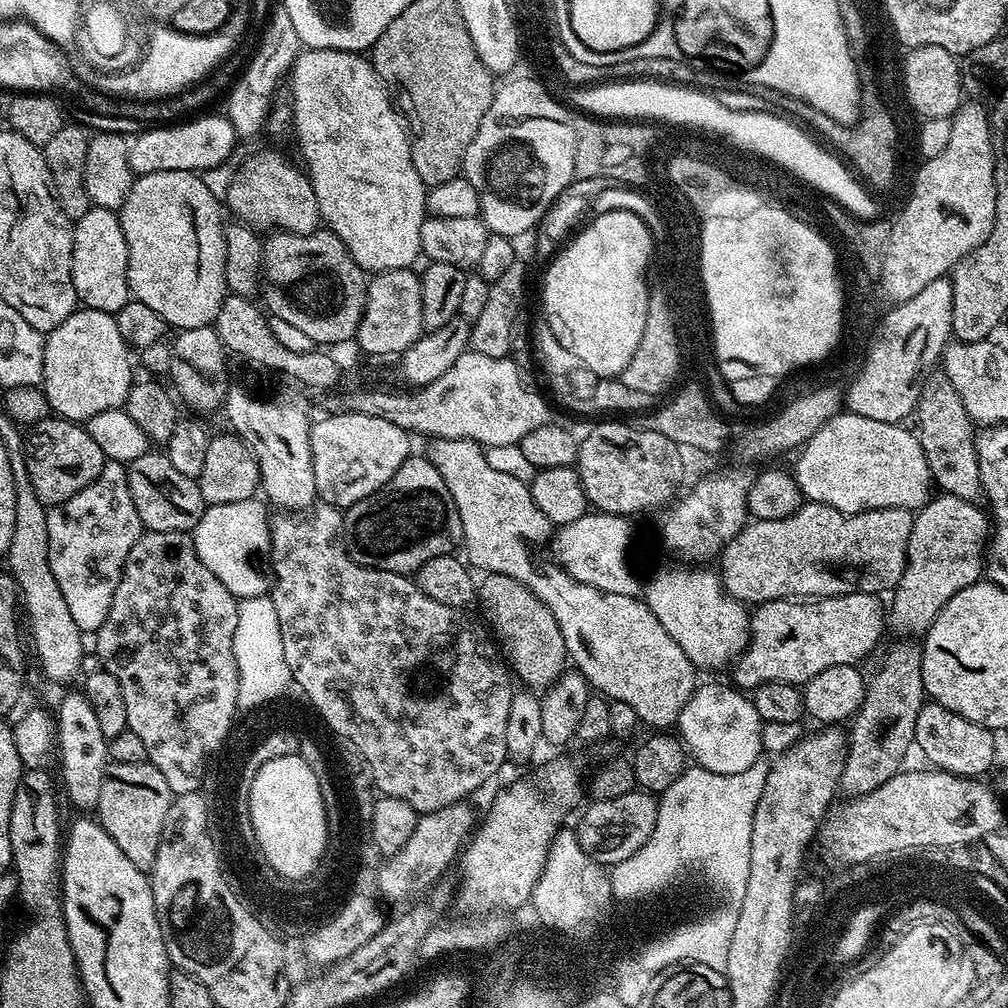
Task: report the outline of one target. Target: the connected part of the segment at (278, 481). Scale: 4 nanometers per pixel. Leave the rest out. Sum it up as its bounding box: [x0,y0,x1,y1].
[222,386,317,512]

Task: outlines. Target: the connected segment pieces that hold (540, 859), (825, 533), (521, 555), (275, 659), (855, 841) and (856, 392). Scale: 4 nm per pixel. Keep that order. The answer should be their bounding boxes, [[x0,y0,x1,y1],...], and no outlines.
[[460,760,580,914],[718,502,913,606],[430,440,698,730],[235,595,287,704],[818,770,1005,862],[846,276,953,424]]

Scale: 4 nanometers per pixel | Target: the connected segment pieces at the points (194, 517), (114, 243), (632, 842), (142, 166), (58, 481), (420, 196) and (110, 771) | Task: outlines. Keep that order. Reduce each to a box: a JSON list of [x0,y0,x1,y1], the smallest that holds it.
[[126,450,205,533],[72,207,130,314],[574,790,658,866],[128,114,238,176],[24,418,106,506],[290,48,428,274],[94,763,173,870]]

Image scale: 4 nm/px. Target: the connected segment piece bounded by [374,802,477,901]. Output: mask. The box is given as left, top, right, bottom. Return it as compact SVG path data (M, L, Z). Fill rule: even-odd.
M461 802L446 806L442 810L423 813L417 819L414 834L410 834L406 846L402 846L402 850L387 857L379 865L374 876L374 884L379 895L388 893L388 896L392 896L393 899L400 899L404 896L411 901L413 898L419 897L416 896L419 892L427 893L433 887L431 884L455 862L456 855L458 855L458 860L466 841L473 835L477 820L470 805L471 803ZM464 839L466 839L465 844ZM460 847L462 847L461 852Z

